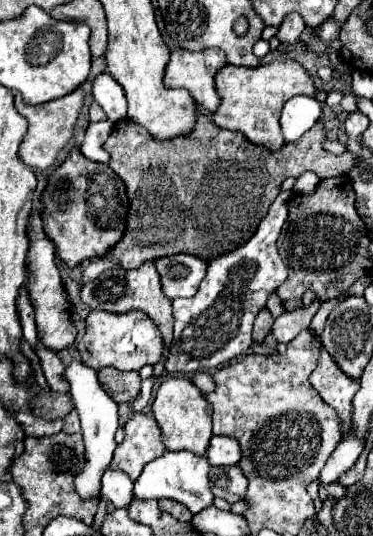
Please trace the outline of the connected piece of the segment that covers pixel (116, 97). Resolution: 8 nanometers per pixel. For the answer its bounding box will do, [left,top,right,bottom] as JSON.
[93,71,127,121]

